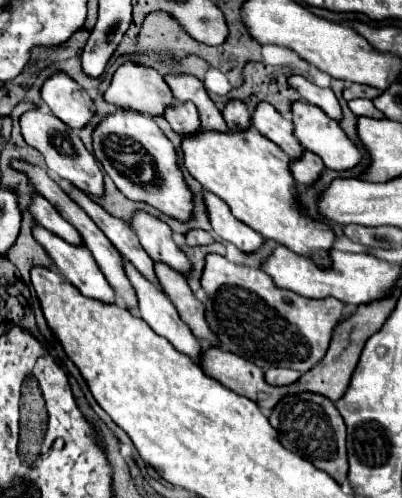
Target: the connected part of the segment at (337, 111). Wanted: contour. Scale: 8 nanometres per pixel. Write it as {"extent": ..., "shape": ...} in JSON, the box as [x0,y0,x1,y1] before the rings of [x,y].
{"extent":[290,75,342,121],"shape":[[[292,75],[290,77],[290,87],[296,89],[302,95],[302,99],[306,99],[308,103],[320,107],[330,119],[342,121],[342,109],[340,109],[340,103],[338,103],[332,89],[322,89],[322,87],[310,83],[302,75]]]}

